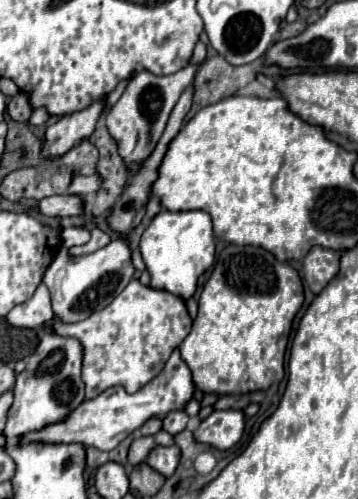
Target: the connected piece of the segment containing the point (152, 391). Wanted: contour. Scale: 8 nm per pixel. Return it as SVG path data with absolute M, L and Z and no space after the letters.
M174 350L170 360L166 362L164 370L142 386L138 392L128 394L122 386L114 386L104 390L94 400L84 400L64 422L56 426L48 426L48 430L40 430L40 434L26 434L24 440L42 440L42 442L80 442L84 446L94 446L98 450L112 450L116 448L126 436L134 430L142 428L142 424L150 418L164 418L172 410L184 410L194 394L194 380L192 372L186 362L180 358L180 352Z

